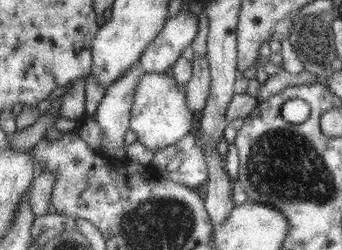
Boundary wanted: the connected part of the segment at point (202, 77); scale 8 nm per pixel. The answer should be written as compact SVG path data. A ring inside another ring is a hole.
M194 55L191 61L191 78L184 88L186 96L186 106L194 113L202 111L206 105L210 89L210 74L208 70L208 60L206 56L198 57Z

